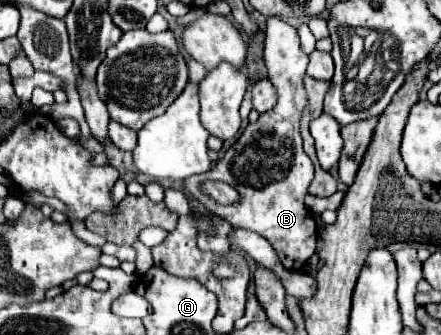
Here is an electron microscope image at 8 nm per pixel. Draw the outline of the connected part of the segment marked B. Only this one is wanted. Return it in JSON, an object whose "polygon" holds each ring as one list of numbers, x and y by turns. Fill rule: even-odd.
{"polygon":[[270,17,266,21,264,61,268,79,276,85,278,91,276,107,262,113,256,123,250,123,240,139,210,171,190,177,186,181,186,191,192,193,208,211,230,221,234,229,248,229,266,237,288,271,302,271,304,263,316,251,318,237,314,217,310,217,304,205,308,185,314,179,314,167,302,149,300,137,300,117,308,105,308,97,304,91,308,57,300,49,296,29,280,17],[204,181,222,181,232,185,238,191,240,201,232,205,216,203,210,195,202,193,200,185]]}

